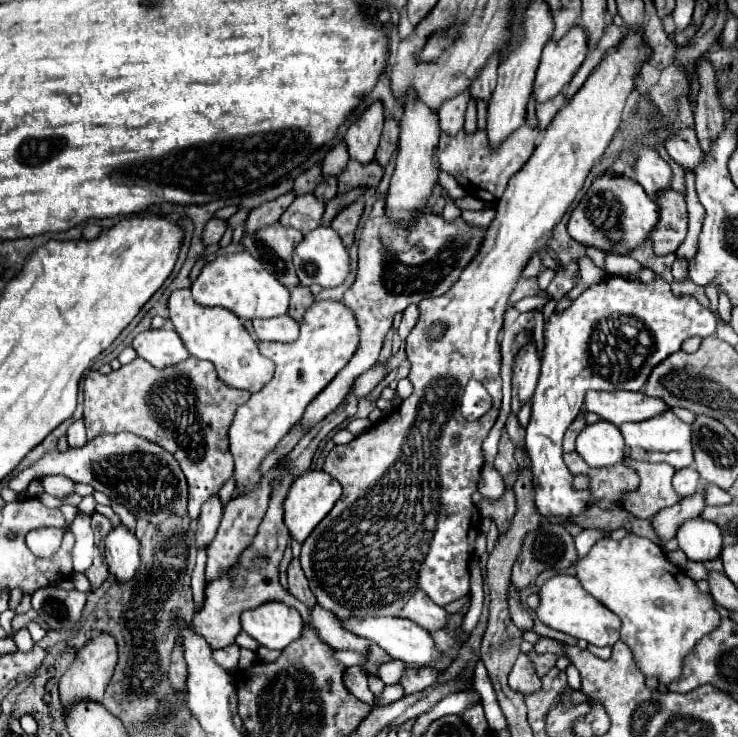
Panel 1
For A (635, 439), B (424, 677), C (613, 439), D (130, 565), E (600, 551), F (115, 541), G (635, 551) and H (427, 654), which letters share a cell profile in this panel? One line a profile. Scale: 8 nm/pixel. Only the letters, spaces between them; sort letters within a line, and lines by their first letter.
A
B
C
D F
E G
H

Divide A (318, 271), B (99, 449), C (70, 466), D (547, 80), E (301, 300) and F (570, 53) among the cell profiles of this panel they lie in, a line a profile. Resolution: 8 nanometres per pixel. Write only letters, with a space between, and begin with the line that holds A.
A
B C
D F
E

